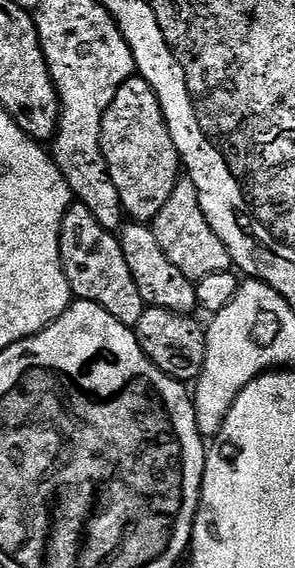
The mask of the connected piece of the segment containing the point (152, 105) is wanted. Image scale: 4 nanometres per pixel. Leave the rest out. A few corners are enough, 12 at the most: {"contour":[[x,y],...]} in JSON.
{"contour":[[128,78],[101,122],[124,213],[154,222],[181,178],[161,102]]}

